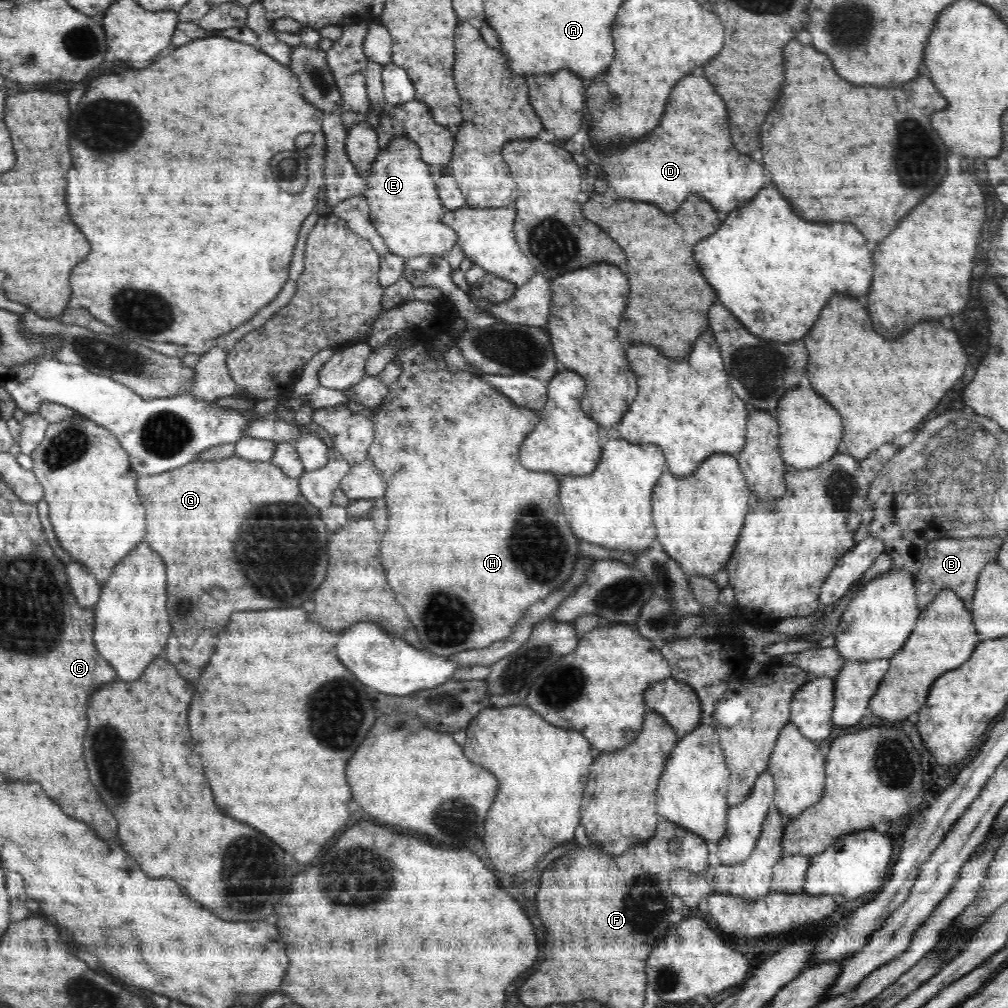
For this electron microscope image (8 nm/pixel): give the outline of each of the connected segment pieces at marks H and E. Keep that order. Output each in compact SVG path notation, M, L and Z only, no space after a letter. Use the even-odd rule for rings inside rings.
M440 297L431 302L405 301L394 308L380 312L370 334L368 334L368 345L370 345L371 351L378 350L384 344L388 344L388 340L395 334L404 332L404 336L406 336L406 340L399 344L399 349L395 352L396 358L402 358L402 362L404 362L404 372L396 382L388 386L388 393L383 396L378 410L370 414L370 420L374 421L375 434L374 440L367 450L367 460L372 461L382 473L382 478L387 486L382 506L388 504L388 516L390 516L388 530L386 530L384 540L382 540L382 566L386 570L386 578L388 578L392 590L396 592L398 602L402 602L410 622L416 626L424 648L434 650L434 656L450 658L466 650L478 650L479 647L490 646L492 642L498 642L499 639L512 634L516 624L532 604L538 603L539 599L546 598L552 590L566 582L567 576L571 574L574 567L574 554L578 554L579 542L566 520L558 496L560 477L548 471L528 470L518 462L520 444L538 424L538 412L516 406L501 392L492 389L490 384L484 382L479 375L468 370L452 374L452 372L448 372L444 360L438 360L438 362L430 360L428 342L438 336L436 321L440 324L440 330L444 328L444 325L452 325L450 335L456 339L456 334L461 326L454 320L454 310L452 302L446 297ZM408 338L418 338L418 344L414 348L406 348Z
M406 134L394 135L392 142L382 148L367 170L364 197L376 230L394 255L404 259L422 256L447 257L457 242L453 227L443 222L445 208L438 198L435 176L429 163L421 158L418 144Z

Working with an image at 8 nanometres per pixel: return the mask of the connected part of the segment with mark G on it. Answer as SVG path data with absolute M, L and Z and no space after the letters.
M237 455L224 459L196 459L186 463L186 466L180 466L174 470L167 470L160 474L141 475L137 482L137 492L146 508L146 522L148 522L146 542L150 542L150 546L154 546L154 550L158 550L158 554L162 554L162 558L166 558L168 590L170 590L167 612L170 614L170 624L172 624L171 634L176 634L176 636L190 634L192 636L194 630L206 630L206 626L210 628L210 632L220 630L222 626L226 626L230 614L240 612L240 610L300 606L306 600L310 600L312 592L322 584L322 578L326 578L328 532L326 532L326 524L318 516L319 509L316 506L310 506L310 503L302 496L297 478L292 478L270 461L254 461L240 458Z

